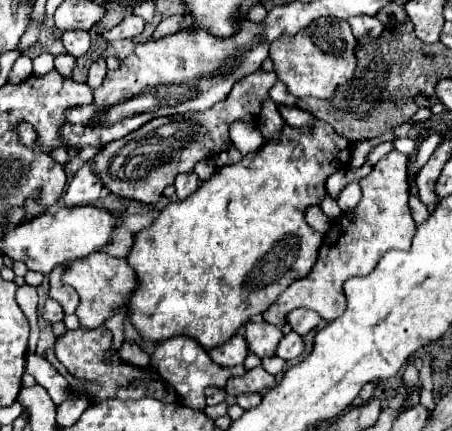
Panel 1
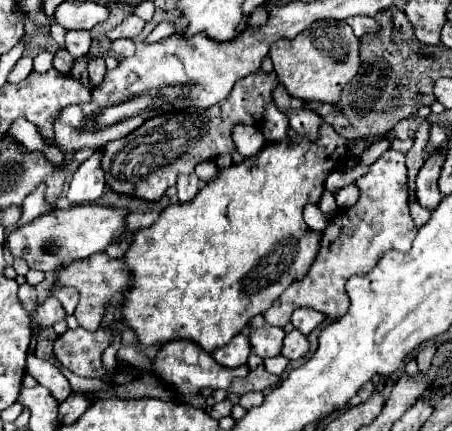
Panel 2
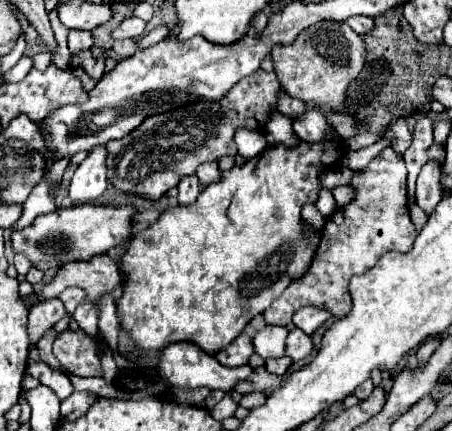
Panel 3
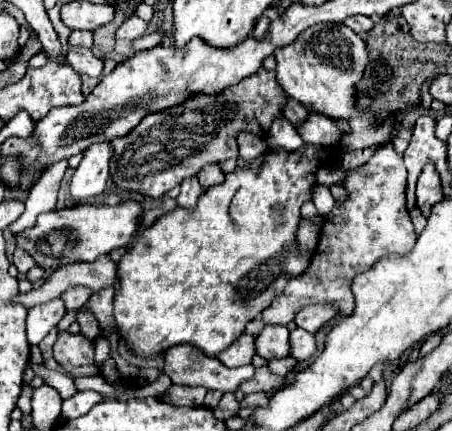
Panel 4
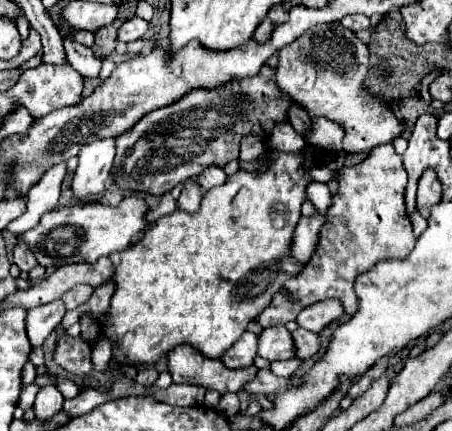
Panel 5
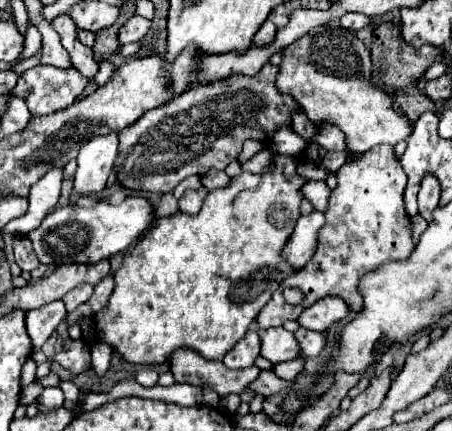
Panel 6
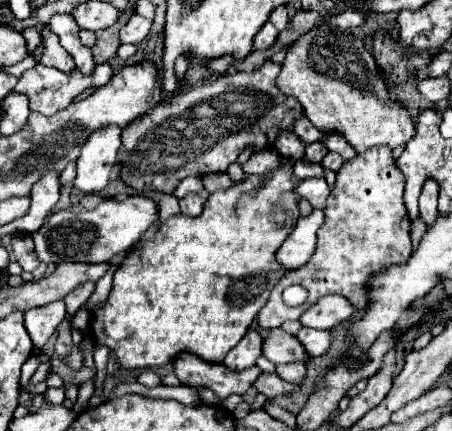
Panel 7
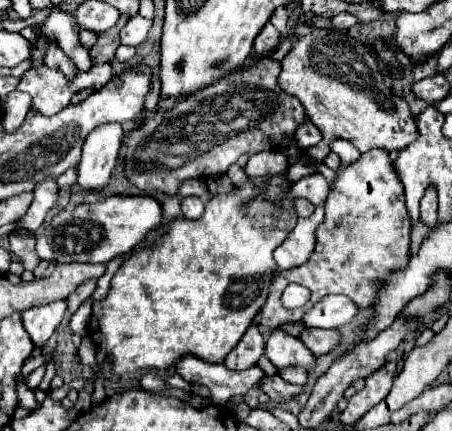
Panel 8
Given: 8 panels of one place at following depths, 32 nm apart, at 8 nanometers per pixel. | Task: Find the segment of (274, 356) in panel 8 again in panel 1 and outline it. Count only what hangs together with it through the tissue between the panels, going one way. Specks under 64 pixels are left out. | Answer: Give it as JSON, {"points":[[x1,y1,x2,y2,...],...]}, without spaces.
{"points":[[248,322,246,324,246,340,248,340,248,348,250,352,254,352,256,356,264,358,264,356,276,356,276,348,282,340,282,330,272,326,272,324,254,324]]}

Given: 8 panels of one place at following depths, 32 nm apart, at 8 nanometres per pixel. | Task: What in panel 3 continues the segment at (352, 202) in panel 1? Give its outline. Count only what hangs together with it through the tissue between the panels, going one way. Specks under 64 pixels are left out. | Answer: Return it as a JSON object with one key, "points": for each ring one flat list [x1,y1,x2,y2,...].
{"points":[[339,186,331,192,338,206,345,206,354,199,354,190,350,186]]}

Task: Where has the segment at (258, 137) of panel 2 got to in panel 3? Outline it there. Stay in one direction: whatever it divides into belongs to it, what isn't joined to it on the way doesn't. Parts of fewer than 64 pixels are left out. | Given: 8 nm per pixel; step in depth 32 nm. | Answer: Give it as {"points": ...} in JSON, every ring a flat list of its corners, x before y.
{"points":[[240,128,240,132,236,132,236,146,238,146,238,154,244,160,252,160,268,148,262,132,250,132,244,128]]}

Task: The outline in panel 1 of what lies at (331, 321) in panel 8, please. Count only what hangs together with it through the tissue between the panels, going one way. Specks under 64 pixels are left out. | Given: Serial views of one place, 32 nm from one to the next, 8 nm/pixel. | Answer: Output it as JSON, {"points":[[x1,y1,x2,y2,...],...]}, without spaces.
{"points":[[296,308,296,312,290,312,288,314,288,324,292,326,294,332,300,332,302,336,308,334,310,330,314,330,318,324,320,324,320,316,312,310,306,310,306,308]]}

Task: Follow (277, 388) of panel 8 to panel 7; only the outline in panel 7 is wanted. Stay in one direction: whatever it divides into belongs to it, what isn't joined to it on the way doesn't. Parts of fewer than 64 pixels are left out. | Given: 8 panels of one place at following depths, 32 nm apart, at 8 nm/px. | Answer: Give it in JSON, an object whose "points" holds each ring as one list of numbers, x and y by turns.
{"points":[[266,372,260,376,260,380,256,380,254,386,256,386,262,394,266,394,270,400,272,400,272,398,278,398,278,396,290,396,292,392,298,390,298,386,288,384,288,382,284,382,280,376,276,376,276,374,266,374]]}

